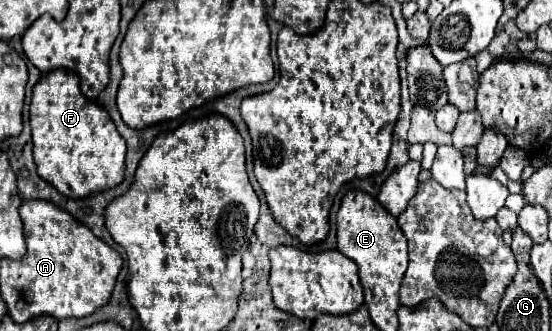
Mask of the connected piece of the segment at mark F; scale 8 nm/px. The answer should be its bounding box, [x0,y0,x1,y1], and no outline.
[30,70,126,198]

